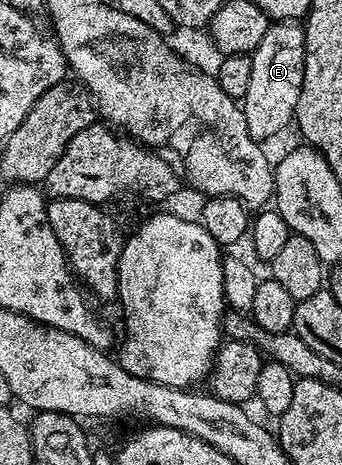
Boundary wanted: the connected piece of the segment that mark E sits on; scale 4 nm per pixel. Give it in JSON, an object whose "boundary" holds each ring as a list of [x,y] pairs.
{"boundary":[[[276,20],[266,28],[266,36],[251,52],[250,85],[242,99],[246,128],[257,140],[280,134],[284,126],[293,125],[298,96],[302,96],[302,80],[306,64],[306,36],[303,25],[296,20]]]}

